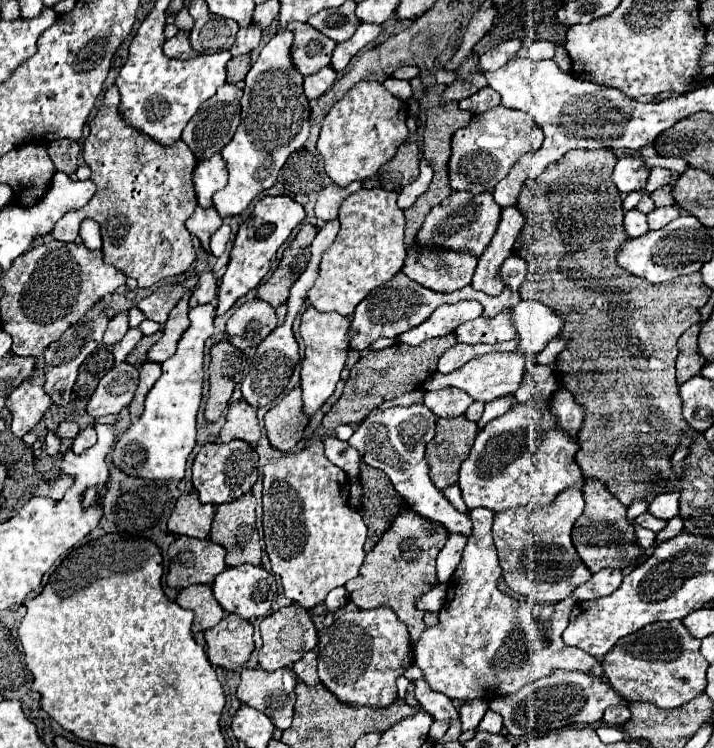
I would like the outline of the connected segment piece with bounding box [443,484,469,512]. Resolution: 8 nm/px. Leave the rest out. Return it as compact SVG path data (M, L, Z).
M453 484L453 486L449 486L449 488L445 488L443 490L443 494L447 496L447 500L459 510L459 512L469 512L467 510L467 506L465 506L465 502L463 502L463 496L461 496L461 490L459 490L459 486L457 484Z

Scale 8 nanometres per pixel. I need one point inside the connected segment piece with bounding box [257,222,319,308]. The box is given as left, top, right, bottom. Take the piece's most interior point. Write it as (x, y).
(275, 291)

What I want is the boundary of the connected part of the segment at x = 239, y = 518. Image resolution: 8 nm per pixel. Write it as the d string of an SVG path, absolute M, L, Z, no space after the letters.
M243 494L243 498L217 506L213 526L211 526L211 536L213 542L223 546L227 550L227 566L241 566L241 564L261 564L261 544L259 544L259 534L255 526L255 496L253 494Z

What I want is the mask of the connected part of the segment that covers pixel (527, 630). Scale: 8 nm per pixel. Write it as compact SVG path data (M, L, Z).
M475 508L471 510L473 520L473 534L467 540L467 546L463 550L463 558L457 566L457 572L453 572L449 586L447 586L447 602L443 610L439 612L439 624L433 628L425 628L419 642L415 644L415 664L425 672L425 682L437 690L447 694L449 698L457 700L487 700L497 696L507 696L511 692L517 692L523 688L523 684L529 684L533 680L539 680L553 670L577 670L595 678L603 676L603 664L593 658L591 654L569 648L563 644L563 630L569 624L569 612L577 600L597 600L615 592L623 580L621 570L605 568L597 574L593 574L587 584L579 586L575 592L575 598L563 600L559 604L527 604L519 602L497 588L497 580L501 576L501 566L497 560L497 550L491 538L491 524L493 524L493 512L487 508Z

